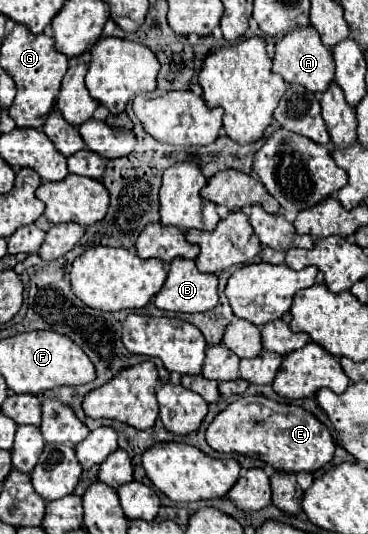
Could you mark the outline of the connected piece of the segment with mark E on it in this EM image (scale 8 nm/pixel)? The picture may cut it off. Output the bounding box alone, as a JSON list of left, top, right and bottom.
[207,396,335,472]

